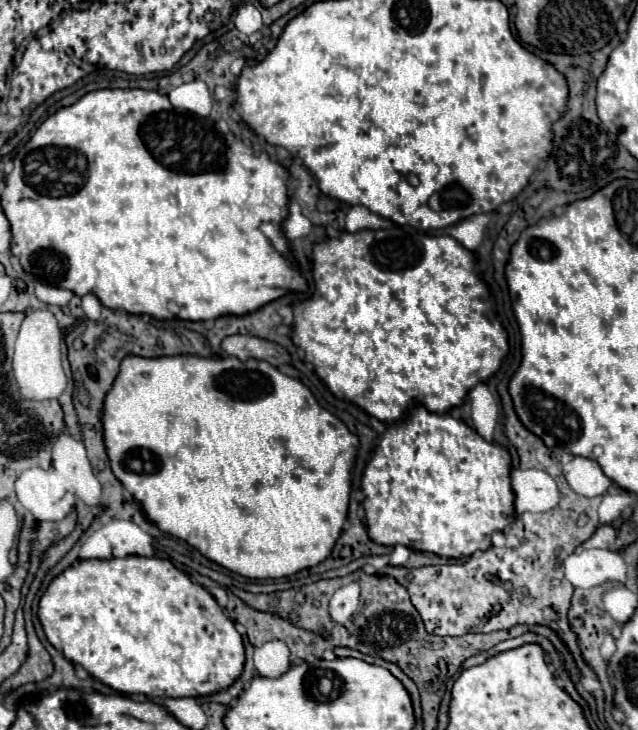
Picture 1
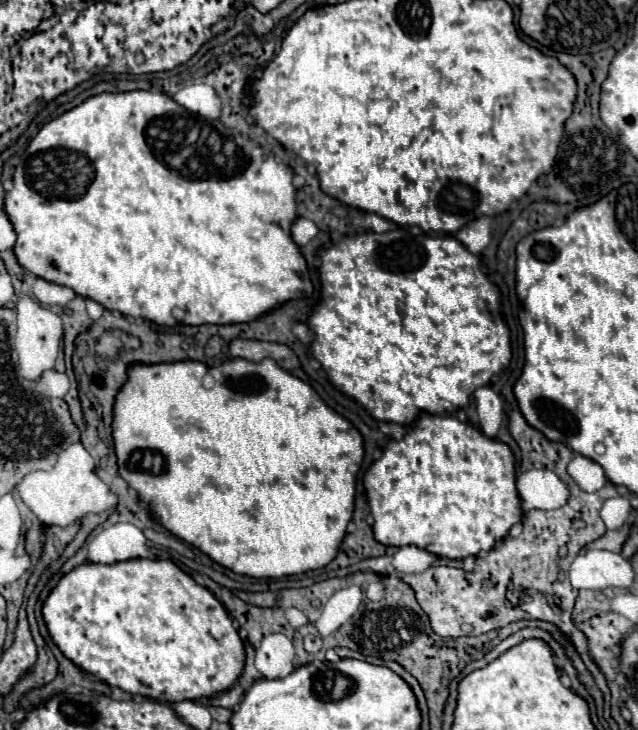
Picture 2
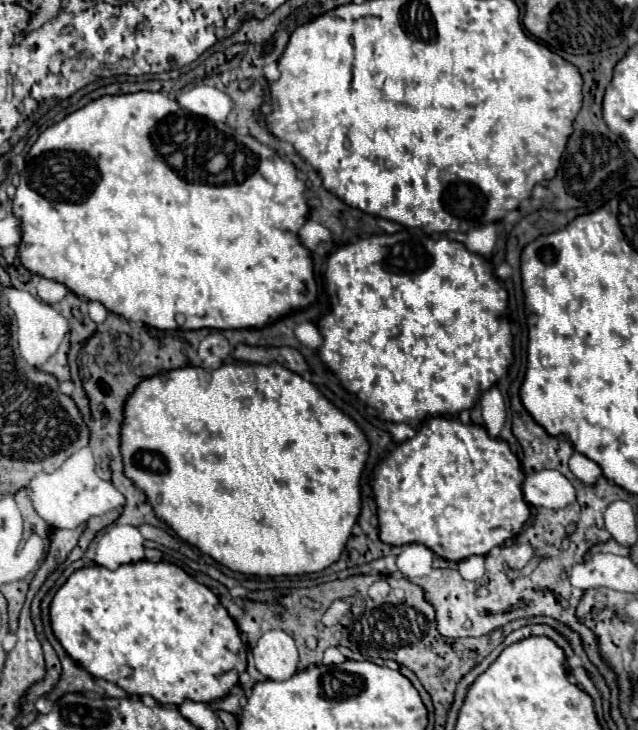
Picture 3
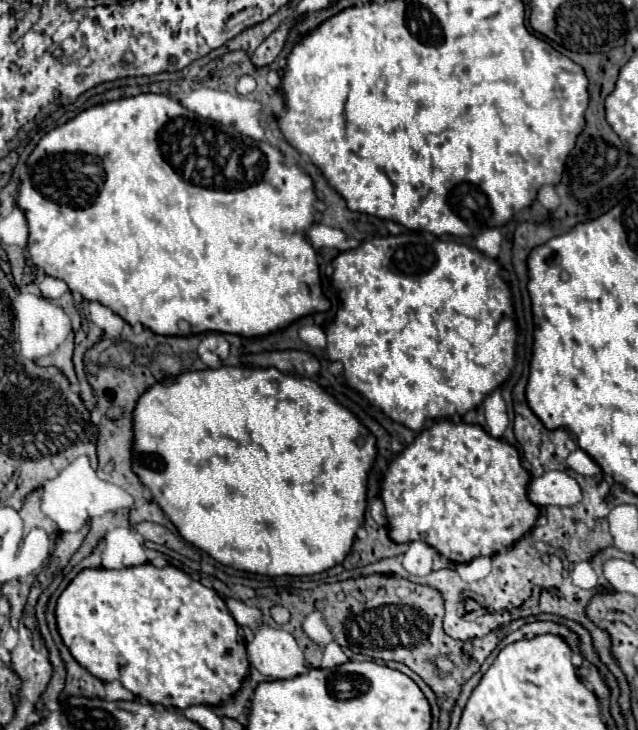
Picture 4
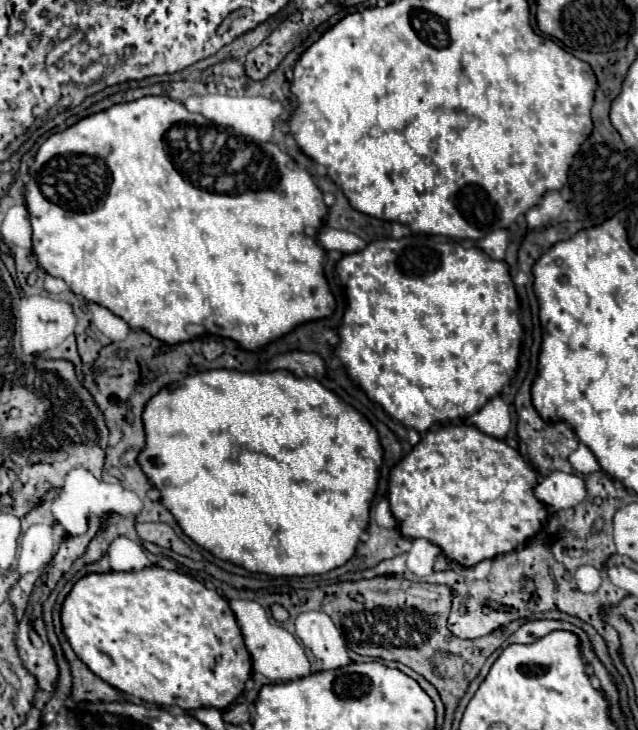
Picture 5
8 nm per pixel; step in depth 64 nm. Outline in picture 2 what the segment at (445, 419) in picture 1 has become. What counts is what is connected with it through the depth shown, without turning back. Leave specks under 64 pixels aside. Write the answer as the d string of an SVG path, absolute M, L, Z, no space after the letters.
M422 412L416 422L410 426L410 430L400 438L400 440L388 440L386 448L382 450L382 456L372 462L372 466L368 468L368 472L364 474L364 488L366 488L366 496L368 496L368 508L370 514L374 518L372 530L374 530L374 538L384 544L384 546L418 546L426 552L432 552L436 556L444 556L444 558L454 558L454 560L462 560L466 556L476 556L478 552L488 552L494 548L494 542L498 538L504 538L508 534L508 530L520 522L522 518L522 508L520 508L520 498L518 498L518 490L516 490L516 468L514 468L514 456L510 452L510 448L500 442L500 440L490 440L486 438L478 428L474 428L472 424L460 422L454 416L436 416L436 414L426 414Z

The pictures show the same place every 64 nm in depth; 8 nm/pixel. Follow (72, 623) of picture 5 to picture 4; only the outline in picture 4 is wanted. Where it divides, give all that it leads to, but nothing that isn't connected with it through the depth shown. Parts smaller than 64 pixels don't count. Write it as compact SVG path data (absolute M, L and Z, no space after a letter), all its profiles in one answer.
M146 562L120 570L82 570L56 602L56 626L80 666L100 680L120 680L126 690L152 704L180 710L192 704L220 704L238 692L248 672L246 642L224 600L174 566L156 568Z

